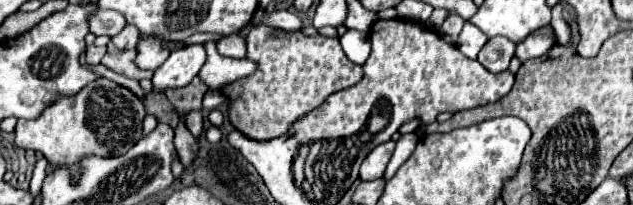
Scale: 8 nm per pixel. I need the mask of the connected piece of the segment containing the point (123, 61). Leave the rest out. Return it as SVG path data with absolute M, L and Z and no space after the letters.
M109 41L109 43L107 43L107 53L105 53L105 57L103 57L101 63L103 63L105 67L109 67L111 71L121 73L121 75L125 75L125 77L129 77L129 79L135 79L135 81L151 79L153 73L151 73L151 71L149 71L149 73L141 73L141 71L137 69L137 65L133 63L133 59L135 59L135 49L133 49L133 51L117 49L117 47Z

